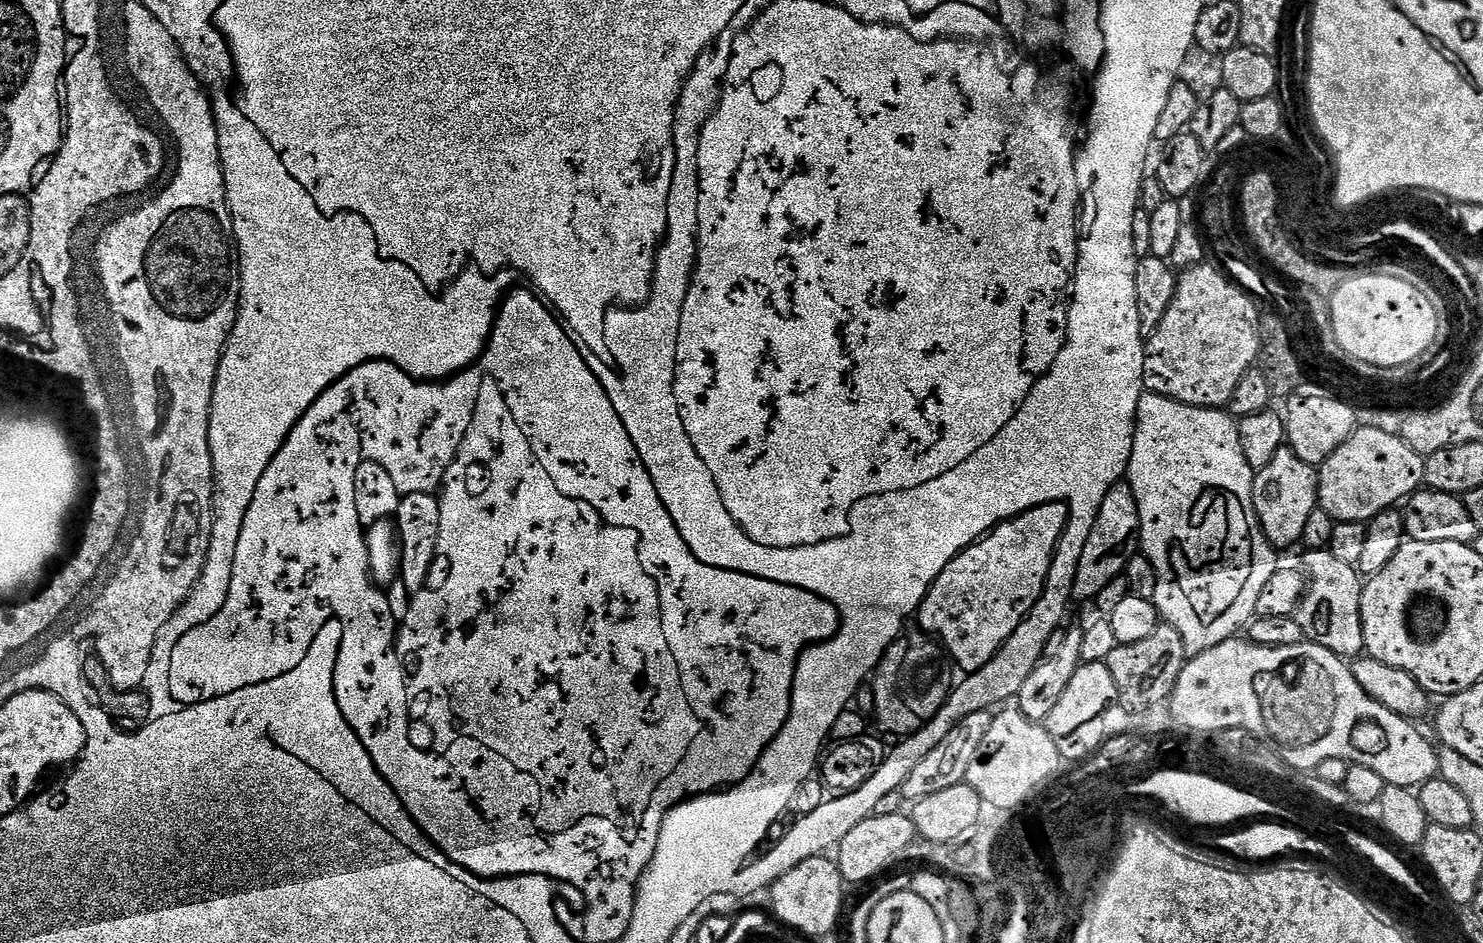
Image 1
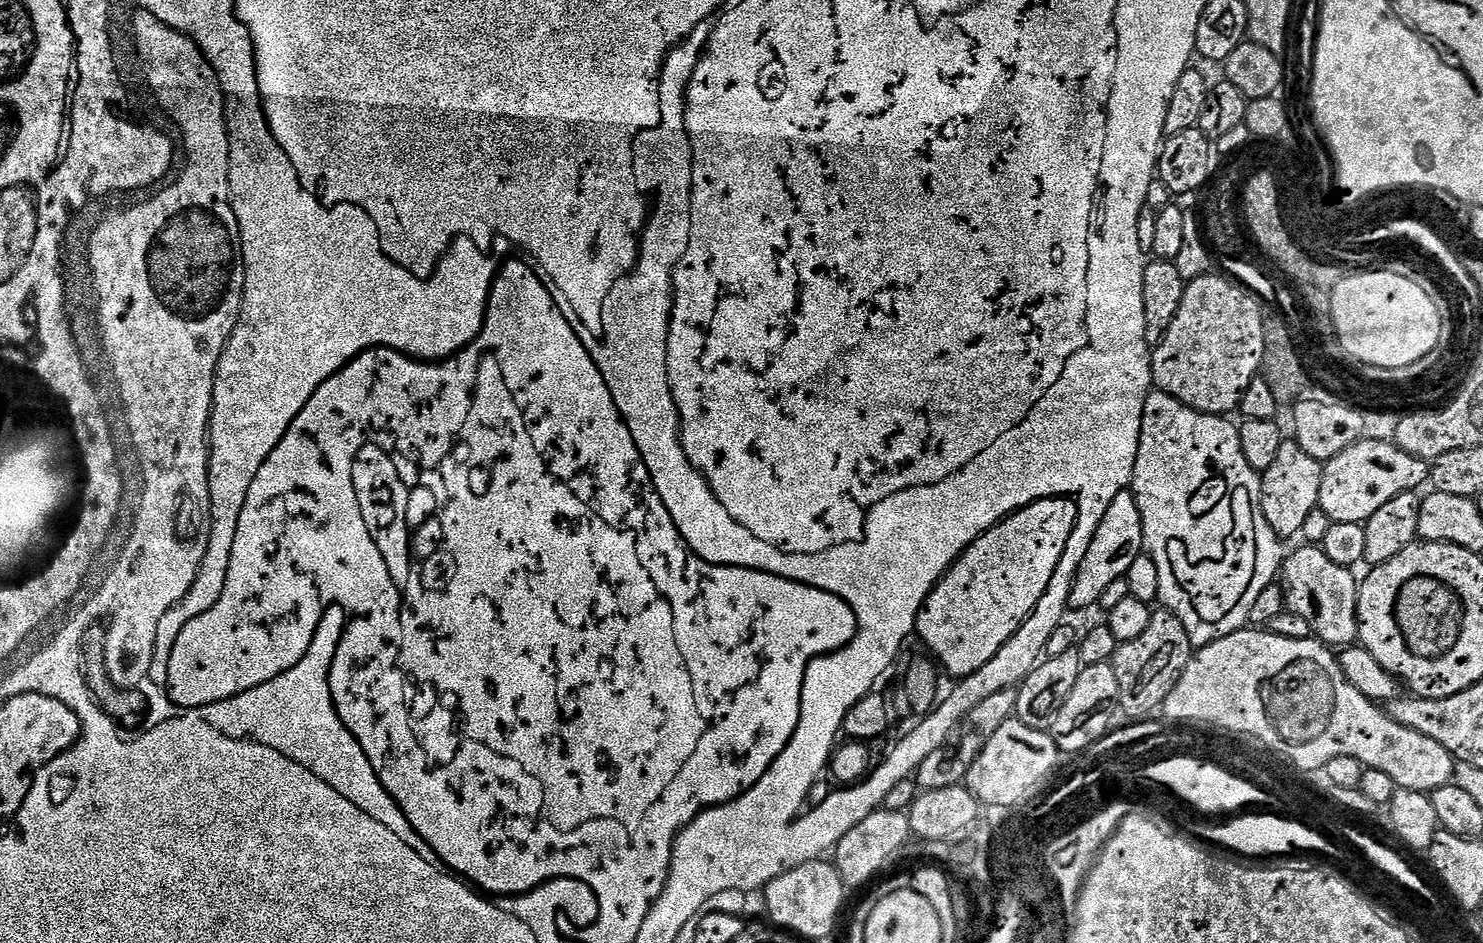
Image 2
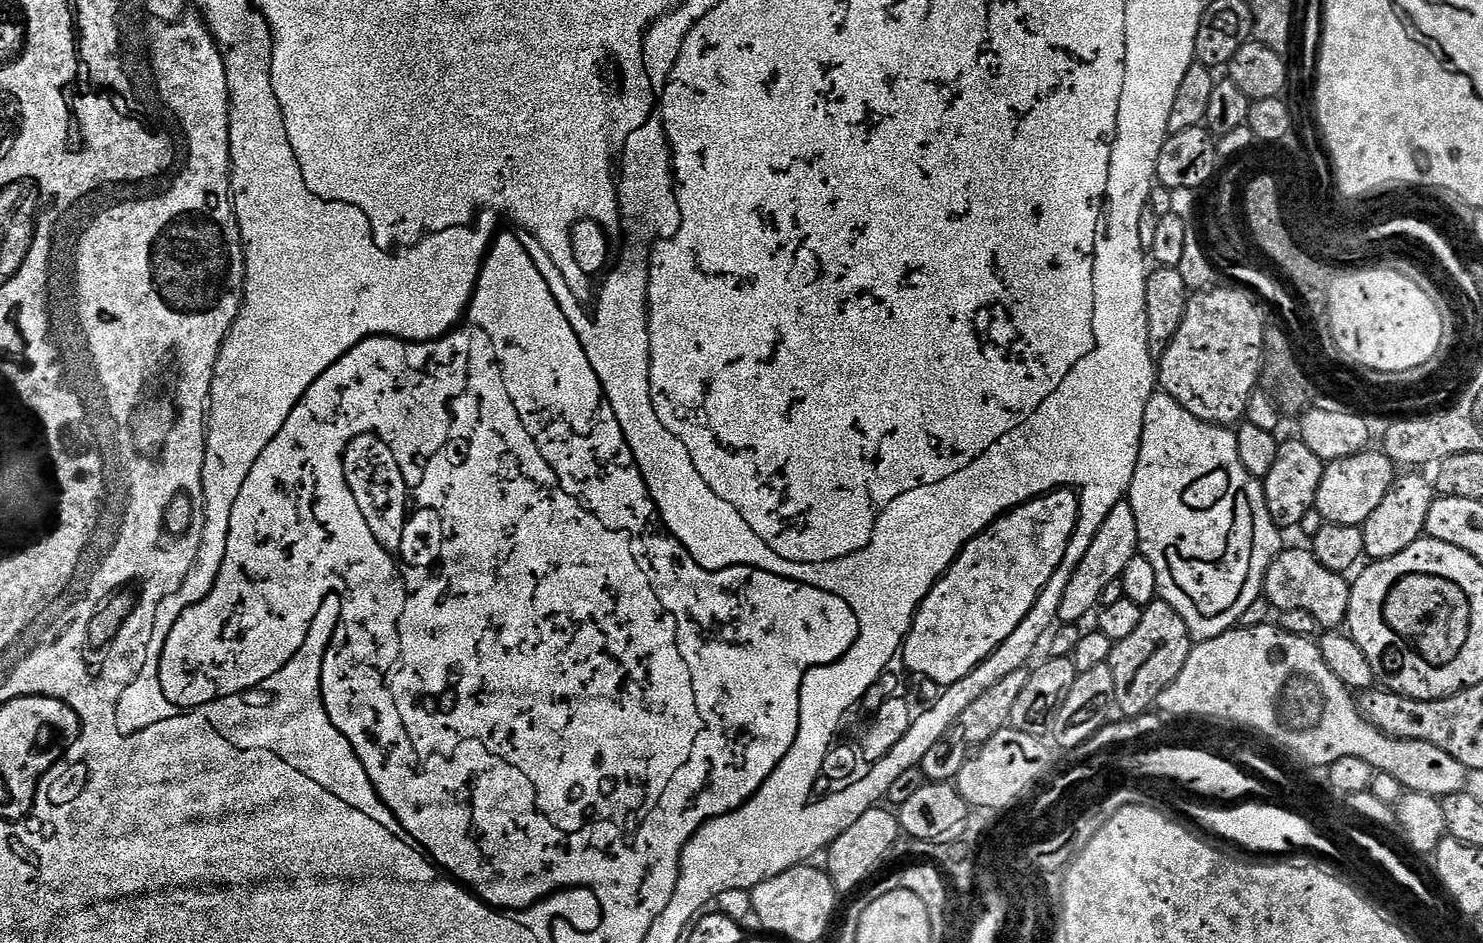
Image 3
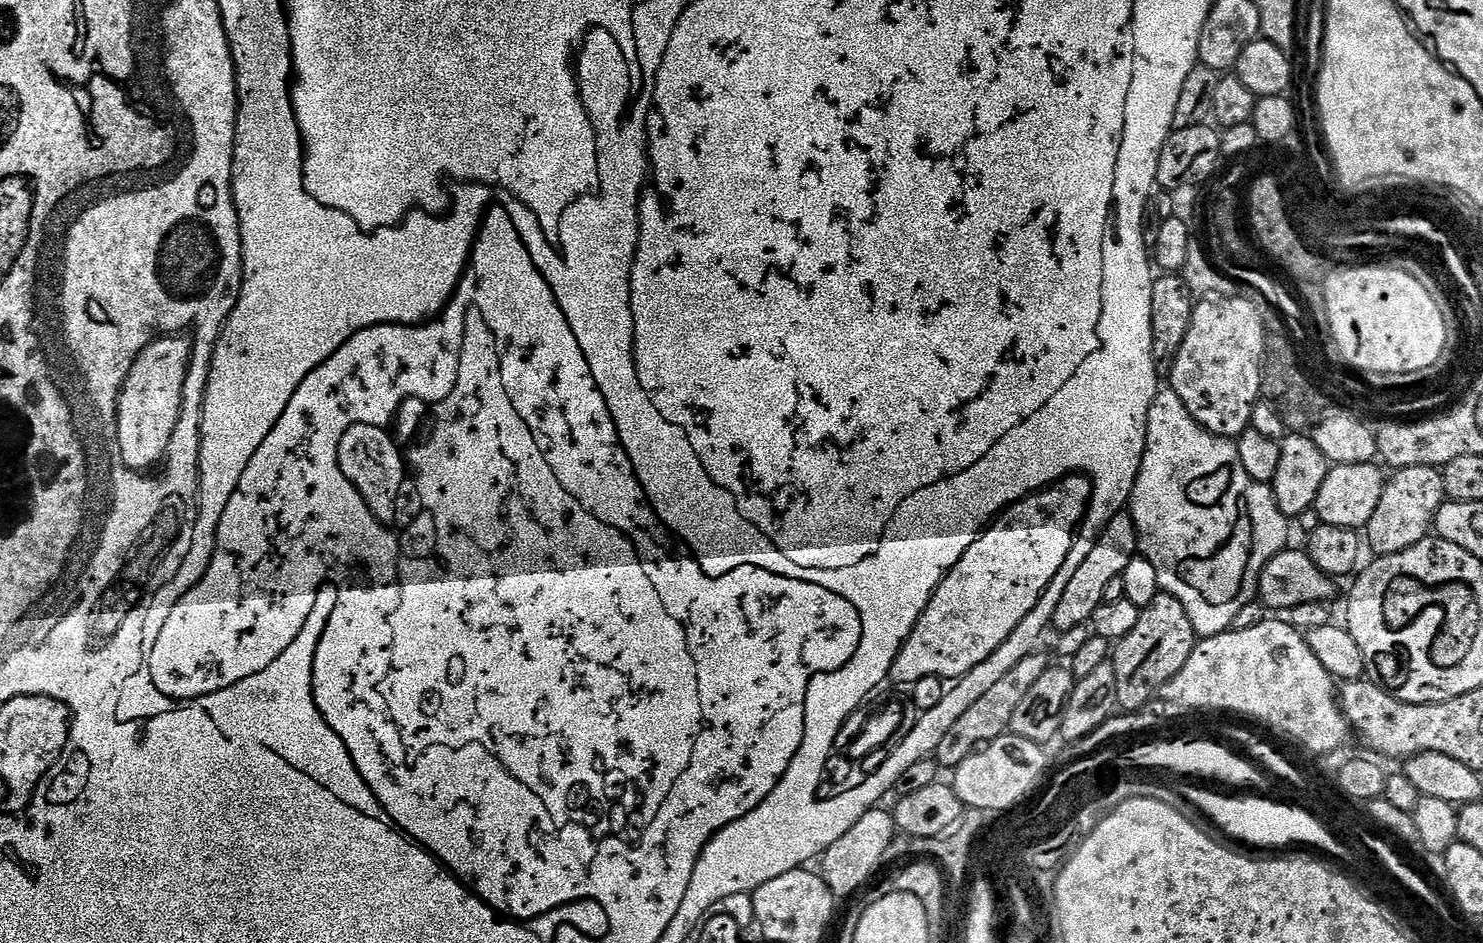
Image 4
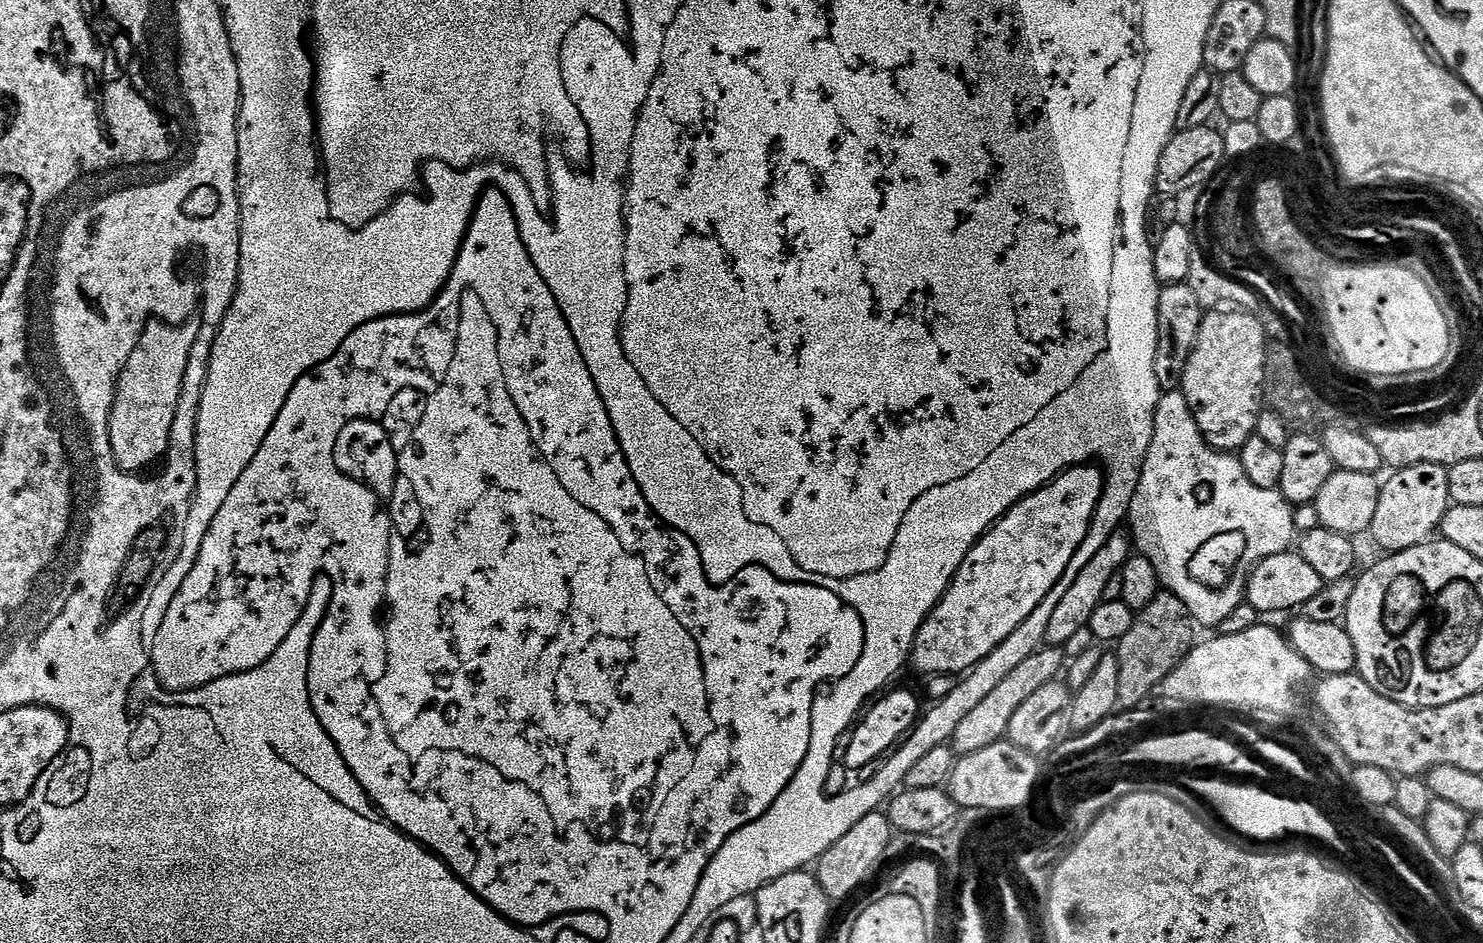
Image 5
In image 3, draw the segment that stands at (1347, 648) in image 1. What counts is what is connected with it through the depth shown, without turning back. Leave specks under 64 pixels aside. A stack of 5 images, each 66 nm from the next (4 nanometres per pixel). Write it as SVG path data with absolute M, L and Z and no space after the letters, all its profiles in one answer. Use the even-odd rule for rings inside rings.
M1285 547L1269 566L1264 579L1263 595L1266 600L1268 596L1269 605L1272 603L1276 610L1291 607L1306 610L1324 630L1339 629L1347 621L1351 593L1351 583L1341 573L1326 570L1326 566L1322 566L1322 562L1318 562L1318 558L1307 547Z

